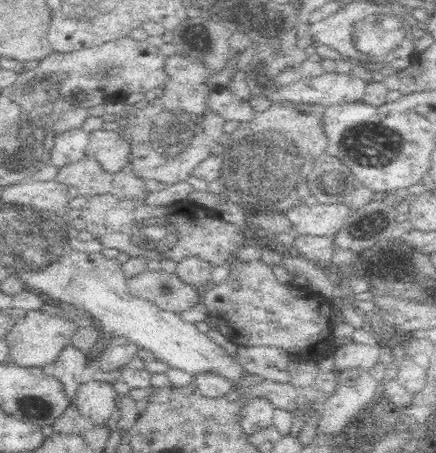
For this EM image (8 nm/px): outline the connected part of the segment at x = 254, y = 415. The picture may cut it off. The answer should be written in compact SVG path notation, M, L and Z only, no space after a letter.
M263 397L248 398L238 413L242 431L249 436L258 429L266 429L272 423L274 410L271 403Z

